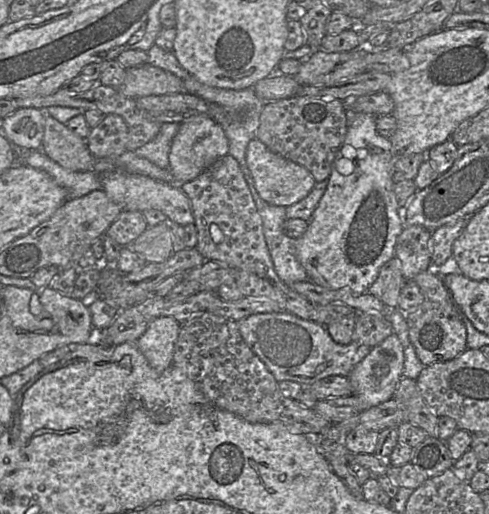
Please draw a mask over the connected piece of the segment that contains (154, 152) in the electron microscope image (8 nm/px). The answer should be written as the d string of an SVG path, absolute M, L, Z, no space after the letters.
M163 123L156 137L133 151L160 168L169 168L169 151L172 140L179 129L179 123Z

